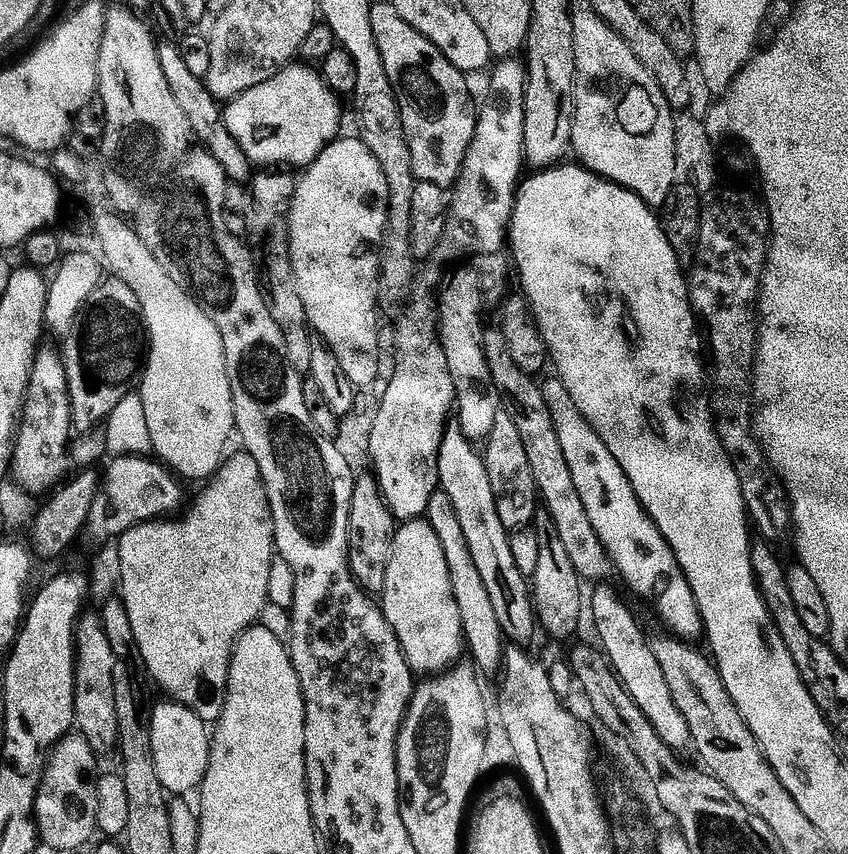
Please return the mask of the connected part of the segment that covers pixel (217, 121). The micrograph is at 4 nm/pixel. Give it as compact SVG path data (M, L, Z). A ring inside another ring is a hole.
M175 43L170 45L161 45L159 47L159 62L162 65L162 72L166 77L166 82L170 85L170 90L173 91L174 98L177 99L178 106L181 107L186 120L190 122L193 137L201 144L205 151L216 158L218 164L227 172L227 176L239 184L244 184L251 179L254 168L251 160L246 158L245 152L238 145L237 139L230 134L230 130L226 129L226 124L223 115L223 109L216 100L215 96L210 94L208 85L203 79L194 76L193 73L186 68L186 64L182 59L179 47Z

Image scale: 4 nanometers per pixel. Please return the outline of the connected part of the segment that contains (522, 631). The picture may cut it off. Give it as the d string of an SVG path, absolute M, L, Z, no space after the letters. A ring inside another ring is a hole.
M459 426L449 427L444 433L438 450L438 478L439 491L445 492L450 502L454 502L454 514L458 514L458 523L466 533L466 546L470 546L474 566L478 566L478 574L482 574L482 583L486 586L486 594L490 594L494 614L498 614L500 629L513 645L528 646L538 633L530 580L514 563L510 530L502 526L502 518L498 518L494 489L490 486L490 474L486 474L481 449L466 438Z

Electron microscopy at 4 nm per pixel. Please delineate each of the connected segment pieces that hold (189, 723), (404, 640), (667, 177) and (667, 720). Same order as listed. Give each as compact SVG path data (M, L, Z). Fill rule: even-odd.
M164 702L151 709L148 733L152 739L154 766L158 770L158 778L162 782L165 793L195 793L204 783L204 775L208 769L210 758L210 728L194 710L175 702Z
M427 519L405 520L393 534L390 566L386 566L382 607L386 622L398 638L406 662L411 666L413 673L439 674L447 672L461 659L460 651L465 651L466 648L462 618L458 610L458 602L454 598L450 570L446 567L446 554L442 554L442 542L438 542L438 534L434 534L434 526L430 526Z
M591 10L574 15L576 55L576 112L572 115L572 147L575 159L604 180L614 182L642 198L653 210L663 209L670 190L678 183L675 172L674 111L667 104L651 71L635 57L623 37Z
M600 584L592 596L592 618L594 626L600 641L599 645L605 656L612 664L612 668L616 672L616 676L623 682L624 688L635 700L635 704L650 720L650 724L654 726L655 733L658 734L660 741L669 749L677 754L684 753L684 750L689 751L692 748L692 735L689 730L689 723L683 717L678 706L674 703L674 698L671 697L670 686L666 684L666 676L662 671L662 666L658 663L658 658L654 655L652 643L649 637L645 636L640 628L635 616L631 610L623 604L621 598L614 592L613 585Z

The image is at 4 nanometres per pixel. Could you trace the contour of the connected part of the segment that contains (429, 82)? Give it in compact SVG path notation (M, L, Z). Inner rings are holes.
M382 2L372 4L370 26L374 26L374 38L378 46L378 54L382 54L382 66L386 66L386 78L390 78L390 86L396 95L398 110L402 114L402 126L406 130L406 142L410 146L410 162L414 162L414 174L419 182L434 182L434 186L442 186L445 190L455 189L457 181L464 170L464 159L472 139L476 133L476 117L474 103L467 92L466 75L459 72L451 62L406 18L398 18L398 10L394 6L386 6Z

